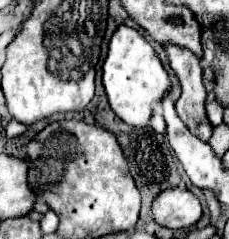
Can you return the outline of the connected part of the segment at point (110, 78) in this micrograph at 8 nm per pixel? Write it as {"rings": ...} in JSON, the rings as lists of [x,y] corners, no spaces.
{"rings":[[[120,25],[110,39],[108,57],[102,69],[104,69],[102,83],[106,87],[112,111],[132,127],[148,127],[154,105],[162,101],[172,89],[168,71],[162,67],[152,45],[136,29]]]}

